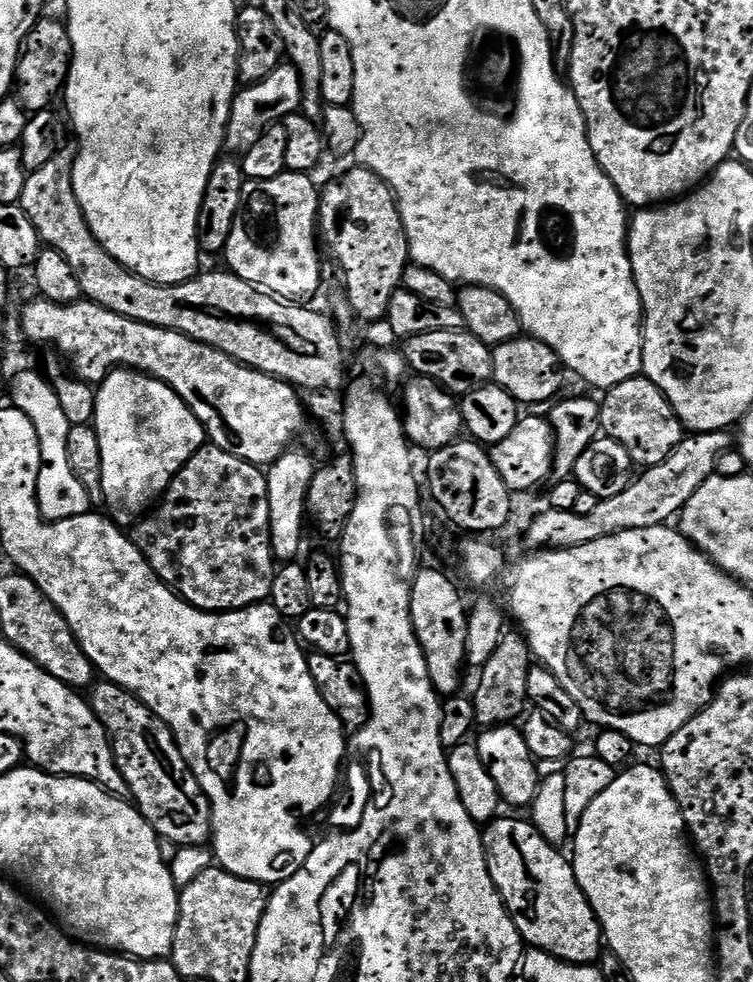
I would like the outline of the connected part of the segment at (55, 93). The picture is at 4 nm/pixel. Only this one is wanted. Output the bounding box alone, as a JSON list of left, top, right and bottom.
[14,18,72,114]

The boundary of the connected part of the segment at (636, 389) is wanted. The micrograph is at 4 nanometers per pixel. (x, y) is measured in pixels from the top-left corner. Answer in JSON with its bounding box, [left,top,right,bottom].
[600,374,686,470]

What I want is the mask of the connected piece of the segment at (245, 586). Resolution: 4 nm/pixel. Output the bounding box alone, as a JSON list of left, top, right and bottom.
[130,442,278,612]

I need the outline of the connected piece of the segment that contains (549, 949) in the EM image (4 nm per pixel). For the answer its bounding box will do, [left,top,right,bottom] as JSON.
[483,818,602,965]

